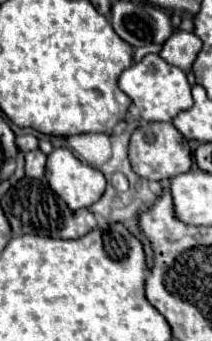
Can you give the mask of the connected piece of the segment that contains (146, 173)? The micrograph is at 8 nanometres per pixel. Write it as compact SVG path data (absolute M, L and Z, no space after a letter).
M140 123L140 127L130 137L128 159L130 159L132 169L148 181L172 179L180 173L186 173L192 167L190 145L186 151L186 139L172 123Z

